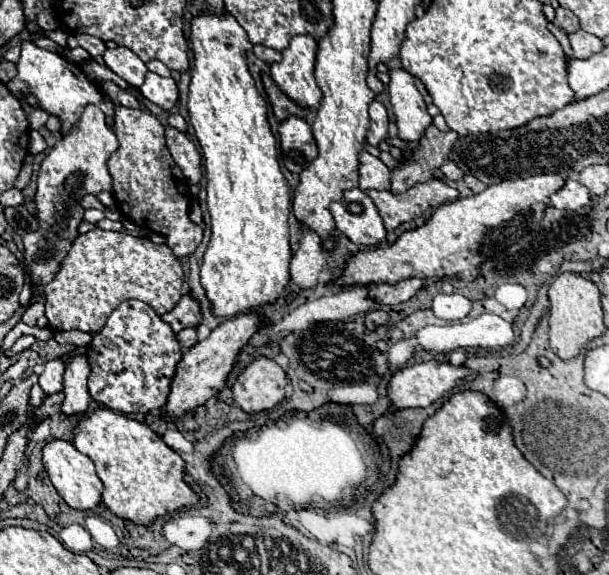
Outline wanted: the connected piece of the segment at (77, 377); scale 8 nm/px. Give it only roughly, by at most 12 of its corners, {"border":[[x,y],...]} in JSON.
{"border":[[85,354],[65,362],[63,412],[85,412],[91,374]]}

